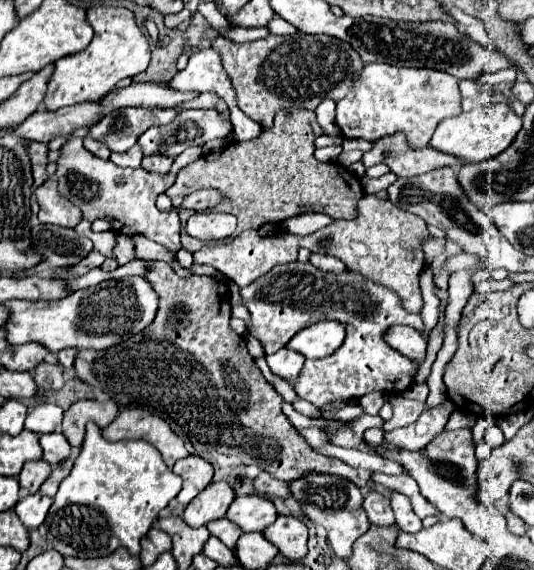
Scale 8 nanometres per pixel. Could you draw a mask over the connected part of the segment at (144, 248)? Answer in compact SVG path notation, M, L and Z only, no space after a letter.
M136 235L134 243L136 243L136 257L140 257L140 259L158 259L158 261L164 261L168 265L172 265L172 261L176 259L174 251L164 249L162 245L156 245L148 237Z

